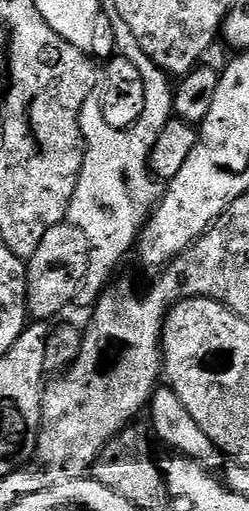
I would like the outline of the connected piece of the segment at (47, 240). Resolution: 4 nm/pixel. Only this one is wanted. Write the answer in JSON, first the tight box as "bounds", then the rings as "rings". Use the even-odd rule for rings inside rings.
{"bounds":[25,223,89,322],"rings":[[[71,223],[56,224],[43,234],[35,252],[27,261],[25,270],[25,302],[27,312],[34,321],[49,322],[65,307],[73,304],[73,295],[77,283],[85,272],[85,263],[89,261],[89,243],[83,230]]]}

